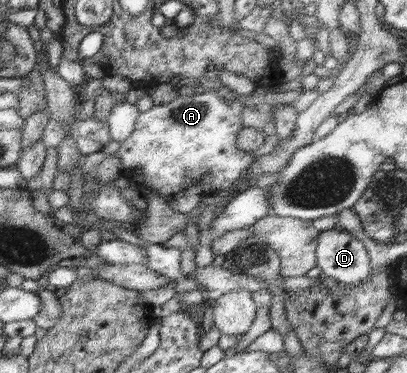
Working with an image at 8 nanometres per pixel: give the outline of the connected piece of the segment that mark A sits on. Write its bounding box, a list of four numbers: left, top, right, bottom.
[116,91,255,215]

